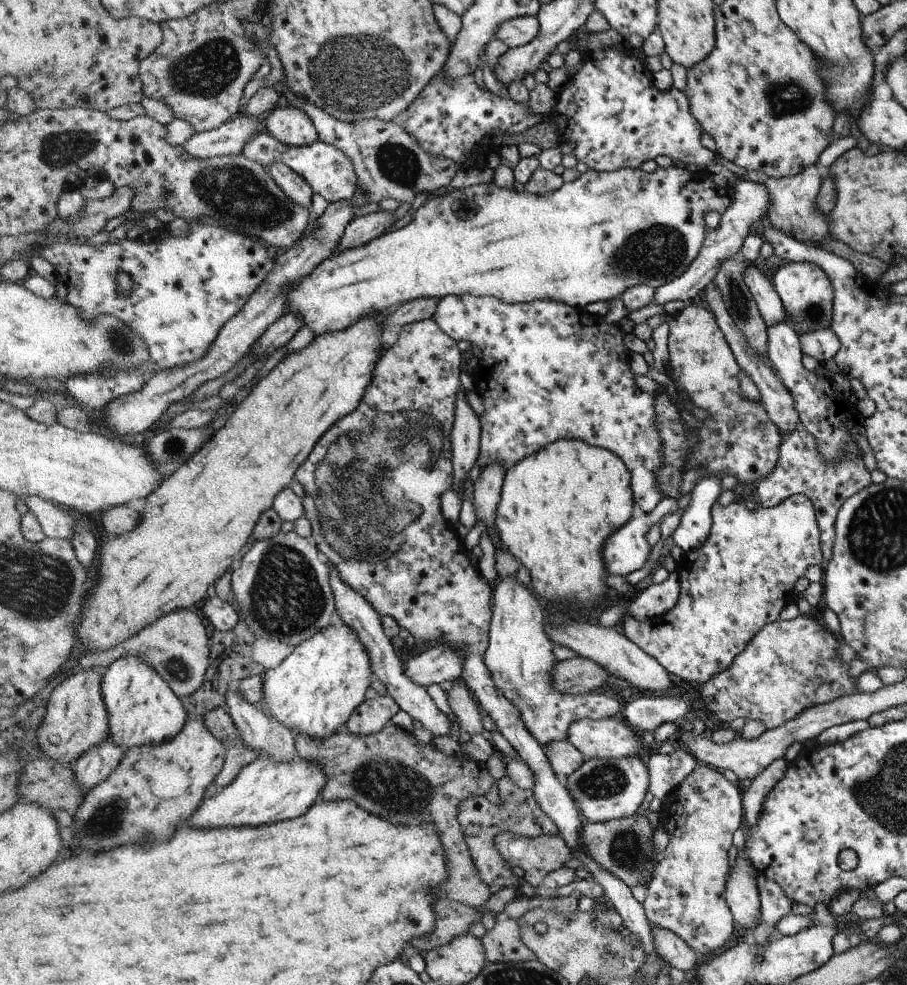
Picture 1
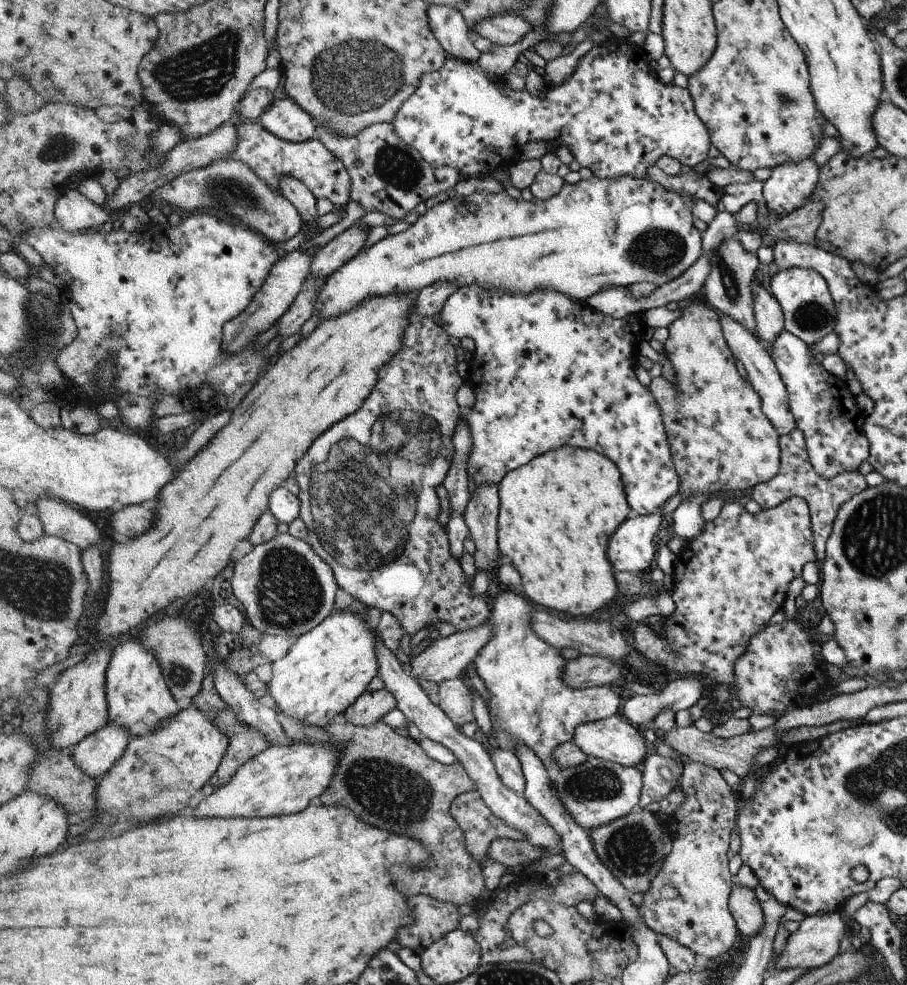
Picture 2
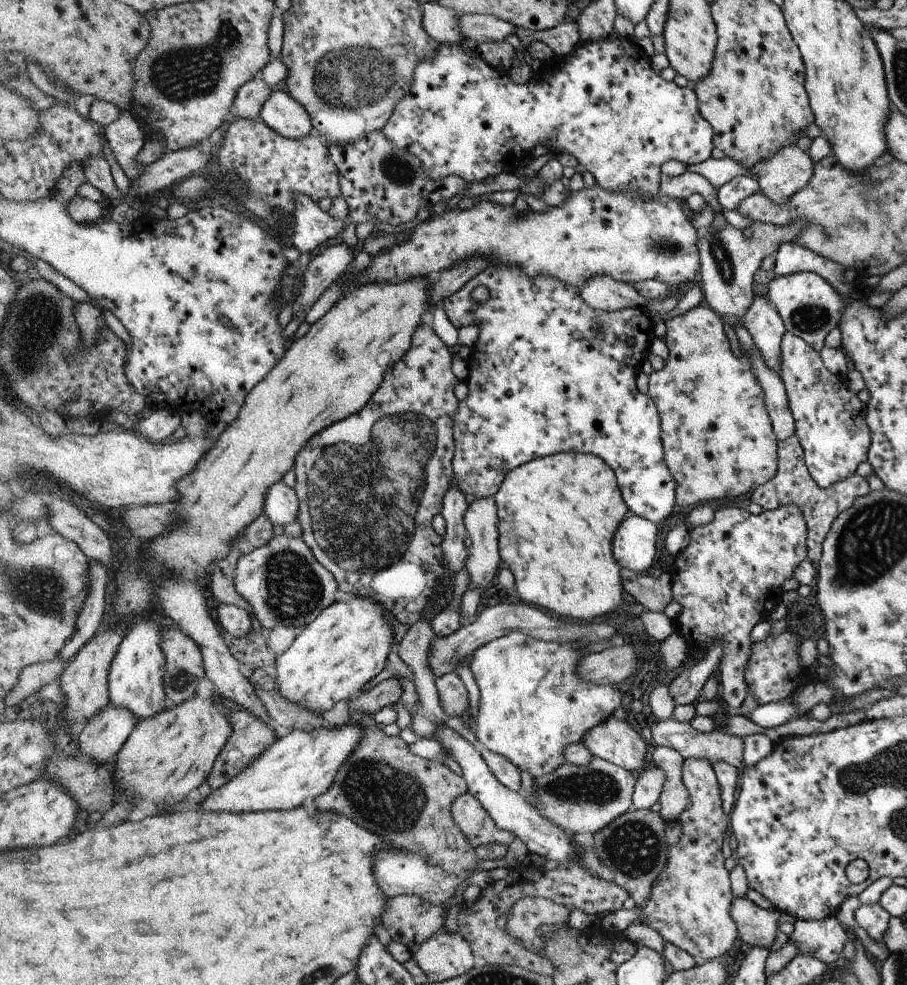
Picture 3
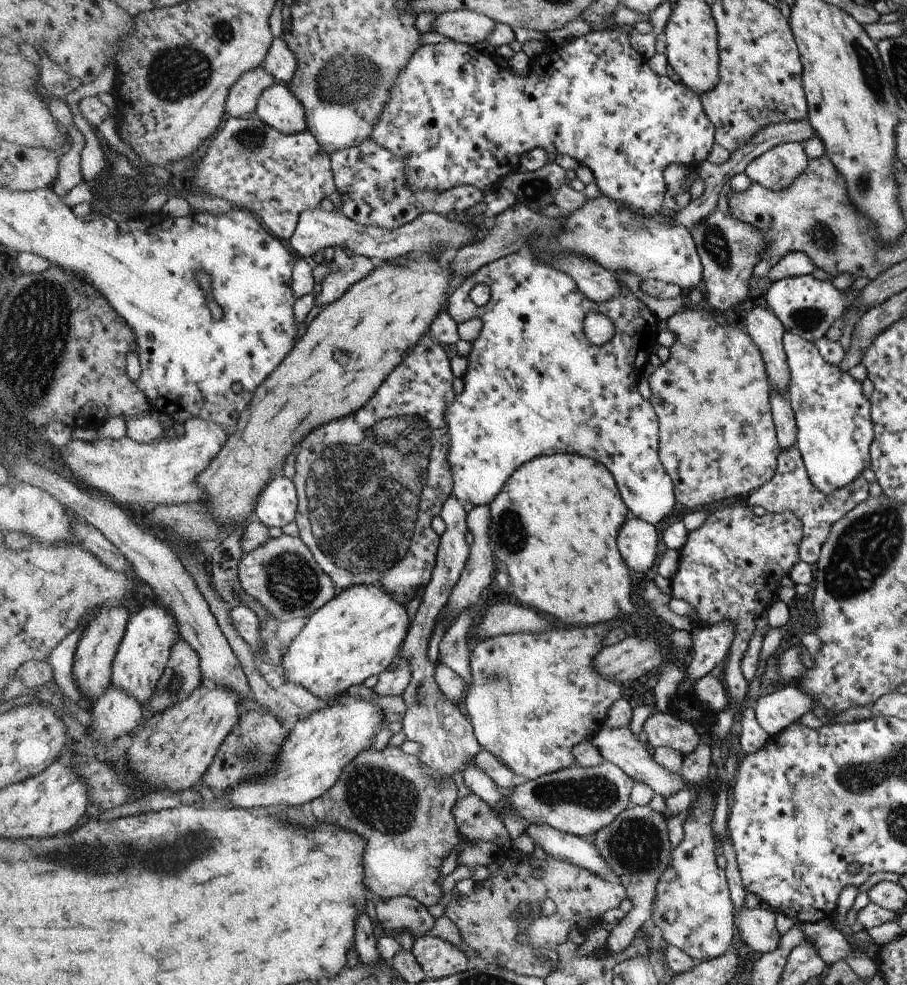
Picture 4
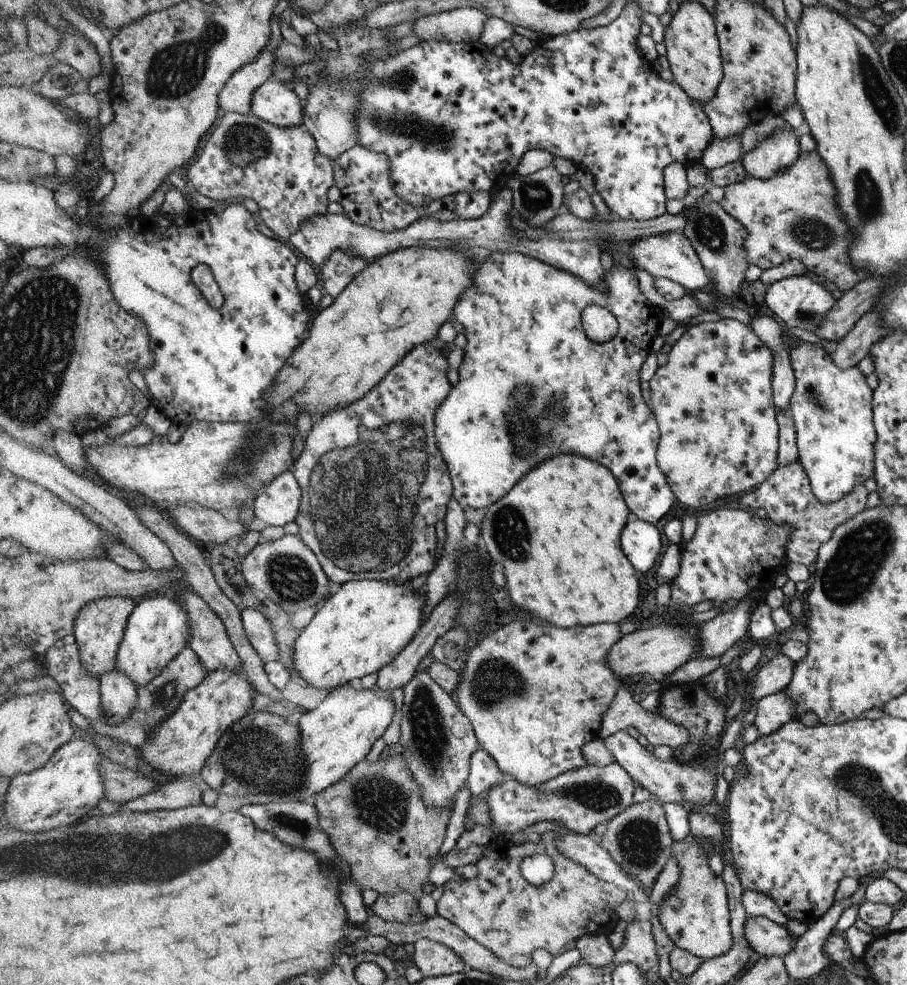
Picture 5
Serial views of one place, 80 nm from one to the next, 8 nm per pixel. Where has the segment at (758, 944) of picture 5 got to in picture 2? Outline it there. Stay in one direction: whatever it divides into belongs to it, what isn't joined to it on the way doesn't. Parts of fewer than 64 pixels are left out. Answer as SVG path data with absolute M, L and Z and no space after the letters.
M736 885L731 888L728 897L729 909L739 931L750 939L762 928L764 922L760 901L753 890Z

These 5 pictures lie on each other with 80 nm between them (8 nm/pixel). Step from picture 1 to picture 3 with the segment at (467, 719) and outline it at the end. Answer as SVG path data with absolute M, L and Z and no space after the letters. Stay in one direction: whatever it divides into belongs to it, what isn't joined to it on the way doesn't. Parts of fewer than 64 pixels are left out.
M455 672L448 673L435 678L435 682L444 712L452 717L469 718L469 692L460 677Z

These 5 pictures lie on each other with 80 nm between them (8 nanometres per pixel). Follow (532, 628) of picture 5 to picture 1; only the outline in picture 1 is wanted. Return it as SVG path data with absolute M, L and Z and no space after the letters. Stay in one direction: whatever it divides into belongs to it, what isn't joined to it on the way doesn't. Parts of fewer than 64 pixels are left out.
M498 547L495 569L500 582L495 589L495 616L492 617L491 642L486 652L486 665L496 686L520 710L533 737L545 748L552 741L567 740L570 726L580 719L605 719L619 716L623 703L617 696L580 693L562 694L553 684L552 670L558 660L552 649L554 642L544 632L544 614L540 602L516 578L522 563L506 548Z

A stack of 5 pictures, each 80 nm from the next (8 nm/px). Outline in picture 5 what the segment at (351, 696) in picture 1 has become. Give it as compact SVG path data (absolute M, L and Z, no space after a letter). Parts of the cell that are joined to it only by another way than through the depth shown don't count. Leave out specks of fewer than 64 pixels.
M360 579L340 585L340 590L331 594L316 610L312 620L302 626L293 644L293 670L308 685L332 690L348 685L354 678L361 679L372 672L378 672L390 664L410 644L422 626L426 598L416 598L412 590L408 583L396 584L376 579Z

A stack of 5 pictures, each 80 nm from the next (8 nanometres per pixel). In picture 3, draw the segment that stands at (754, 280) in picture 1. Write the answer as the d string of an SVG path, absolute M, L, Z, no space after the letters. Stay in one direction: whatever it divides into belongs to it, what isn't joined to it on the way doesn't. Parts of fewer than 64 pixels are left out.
M757 296L754 304L743 316L743 322L767 365L778 372L781 340L786 330L777 308L772 306L768 299Z

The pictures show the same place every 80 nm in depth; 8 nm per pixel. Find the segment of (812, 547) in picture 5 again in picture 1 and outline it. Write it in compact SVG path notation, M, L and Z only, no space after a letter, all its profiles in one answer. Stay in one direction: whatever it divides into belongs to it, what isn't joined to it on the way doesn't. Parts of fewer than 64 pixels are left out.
M799 426L792 433L784 435L779 448L779 457L770 471L757 484L758 502L765 507L773 507L795 494L805 494L815 505L818 513L819 529L822 531L823 560L829 561L835 543L835 522L840 507L848 498L859 493L870 483L870 472L866 469L860 447L852 443L847 446L847 456L843 461L830 464L823 459L811 432Z

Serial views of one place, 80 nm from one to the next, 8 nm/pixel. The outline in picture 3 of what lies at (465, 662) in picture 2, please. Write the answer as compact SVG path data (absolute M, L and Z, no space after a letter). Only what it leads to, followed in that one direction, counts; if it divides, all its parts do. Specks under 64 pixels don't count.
M498 603L493 607L484 609L471 621L462 623L461 627L446 636L436 636L431 644L428 664L435 676L440 678L448 673L454 673L458 665L462 665L466 658L470 658L481 646L488 644L491 640L500 638L510 631L523 631L535 639L557 643L579 643L582 647L592 644L592 642L608 642L612 640L616 631L610 624L596 623L578 624L578 622L568 623L567 620L560 620L550 616L538 607L521 603Z

